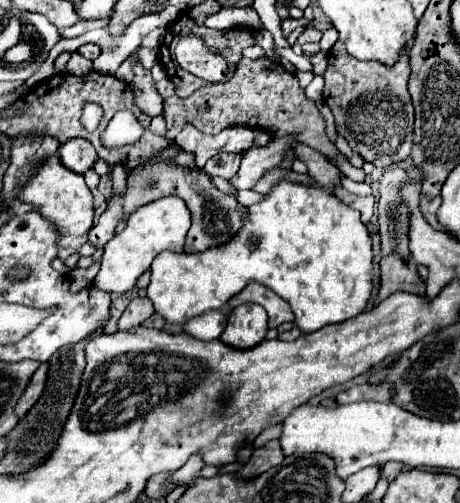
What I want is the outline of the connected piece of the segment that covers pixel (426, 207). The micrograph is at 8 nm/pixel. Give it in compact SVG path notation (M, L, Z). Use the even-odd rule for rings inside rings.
M422 196L420 198L420 210L422 210L422 216L426 216L426 222L432 224L436 230L440 228L438 220L436 220L436 210L440 206L440 198L426 198Z

